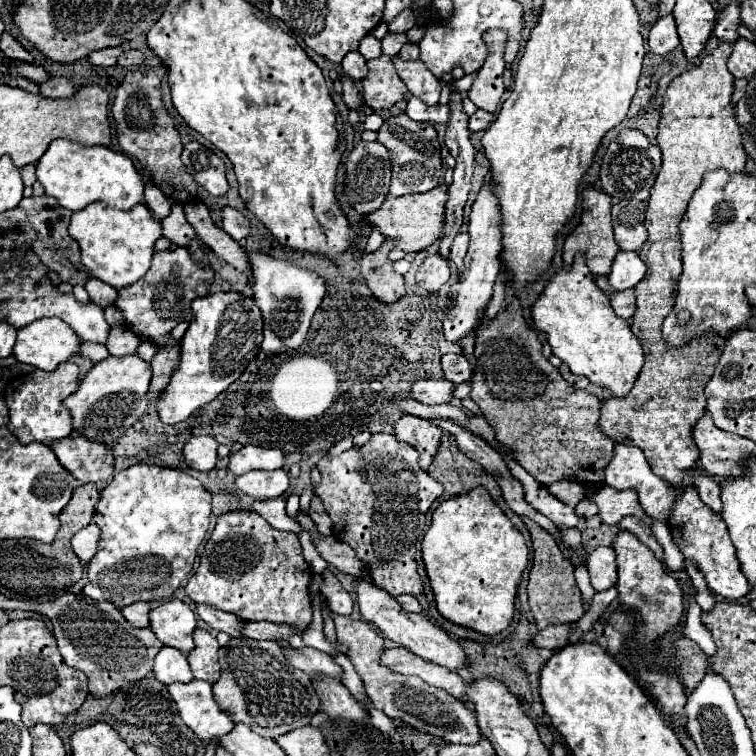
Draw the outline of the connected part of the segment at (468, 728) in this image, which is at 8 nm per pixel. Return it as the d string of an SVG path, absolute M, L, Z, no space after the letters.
M329 612L329 616L335 622L337 642L349 646L347 656L353 662L357 674L361 676L365 692L375 708L383 710L389 718L401 720L403 724L411 726L417 732L437 736L449 744L477 744L481 740L481 730L477 726L475 712L469 710L461 700L453 698L451 694L445 694L445 690L441 688L429 686L417 676L403 676L381 666L379 658L381 652L385 650L385 638L377 630L373 630L367 622L361 620L351 620L347 616L339 616L333 612Z

